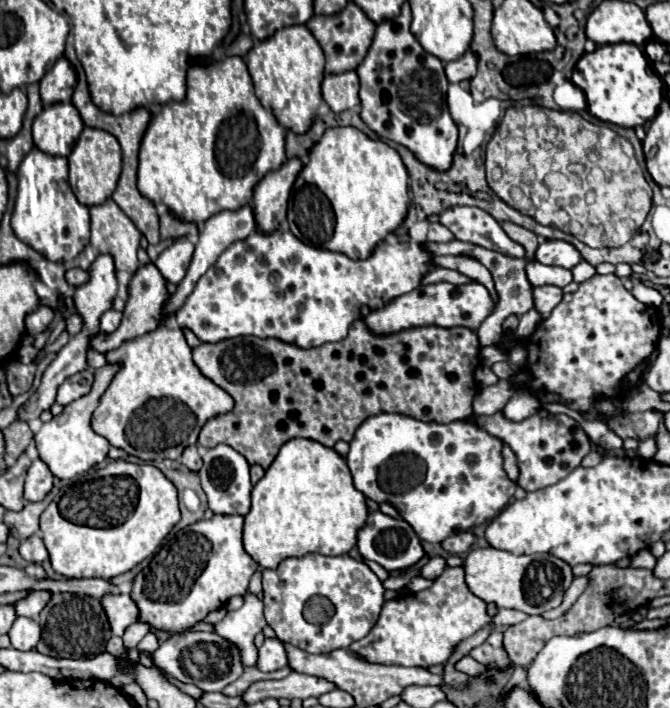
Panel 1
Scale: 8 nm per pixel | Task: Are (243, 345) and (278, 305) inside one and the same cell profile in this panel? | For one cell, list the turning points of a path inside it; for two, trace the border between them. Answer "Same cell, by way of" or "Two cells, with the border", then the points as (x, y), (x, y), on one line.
Two cells, with the border (201, 342), (214, 343), (229, 337), (259, 336), (260, 338), (277, 338), (282, 340), (282, 342), (295, 344), (305, 349), (315, 347)

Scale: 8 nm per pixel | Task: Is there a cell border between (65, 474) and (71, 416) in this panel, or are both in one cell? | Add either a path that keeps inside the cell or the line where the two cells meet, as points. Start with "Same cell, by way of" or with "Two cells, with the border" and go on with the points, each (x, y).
Same cell, by way of (73, 445)

